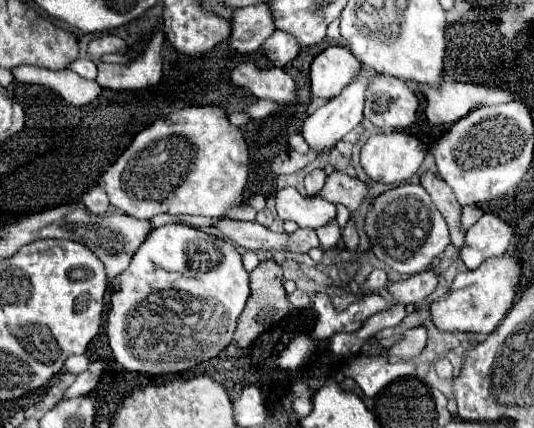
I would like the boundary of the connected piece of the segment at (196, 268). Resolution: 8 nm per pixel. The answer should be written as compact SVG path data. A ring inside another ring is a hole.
M162 225L148 233L146 241L134 253L130 267L120 275L120 289L112 293L106 335L116 361L128 371L148 375L186 371L216 357L230 345L236 319L240 317L248 297L248 273L242 265L242 255L234 245L188 225Z

